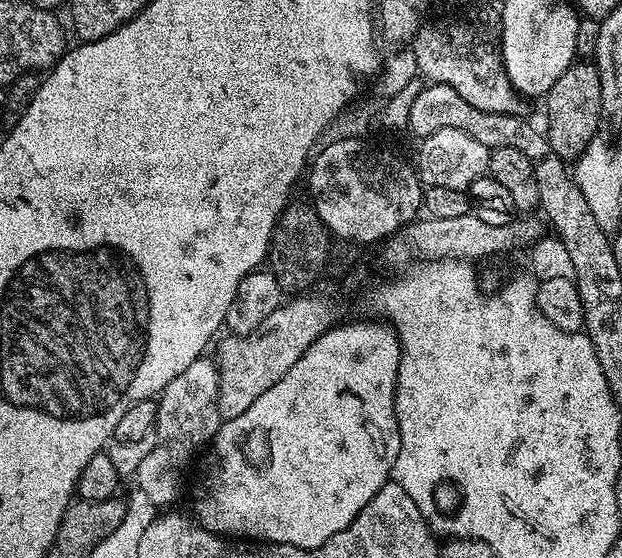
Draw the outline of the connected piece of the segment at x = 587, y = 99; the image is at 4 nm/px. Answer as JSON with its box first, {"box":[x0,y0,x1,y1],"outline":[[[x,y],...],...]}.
{"box":[544,60,604,160],"outline":[[[575,60],[567,68],[552,88],[544,95],[546,102],[546,122],[550,127],[545,127],[546,141],[550,144],[550,153],[563,160],[576,160],[586,151],[590,141],[599,133],[598,125],[604,122],[602,105],[600,104],[600,72],[594,67],[593,61]]]}

